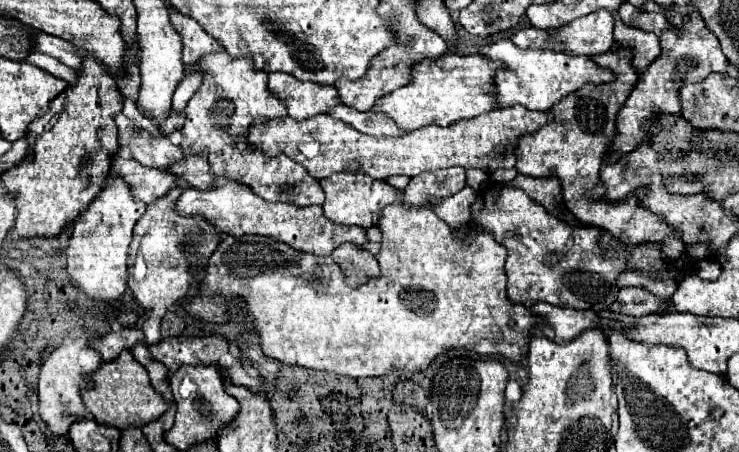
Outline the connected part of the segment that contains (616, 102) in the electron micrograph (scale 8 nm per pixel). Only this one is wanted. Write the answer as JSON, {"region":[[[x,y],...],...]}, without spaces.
{"region":[[[620,48],[616,56],[594,56],[594,60],[600,60],[604,68],[610,68],[616,78],[606,84],[584,84],[580,90],[556,102],[552,110],[548,110],[552,112],[554,120],[546,122],[532,134],[522,134],[518,138],[516,168],[520,174],[534,178],[558,178],[566,208],[572,210],[572,214],[586,226],[606,228],[624,244],[658,242],[664,248],[664,254],[668,254],[670,260],[676,260],[682,256],[684,244],[680,242],[680,238],[672,238],[672,230],[668,228],[662,216],[656,216],[642,208],[636,196],[630,196],[624,202],[606,202],[600,196],[604,194],[604,186],[598,180],[600,162],[612,138],[616,136],[616,116],[638,80],[636,70],[632,68],[632,56],[634,54],[630,48]]]}

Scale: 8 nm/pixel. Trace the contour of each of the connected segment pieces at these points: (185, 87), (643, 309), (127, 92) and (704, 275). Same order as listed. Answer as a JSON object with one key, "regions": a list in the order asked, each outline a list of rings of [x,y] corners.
{"regions":[[[[188,76],[188,78],[184,78],[180,82],[180,86],[176,88],[172,99],[172,108],[176,114],[182,114],[184,112],[188,100],[192,98],[192,94],[196,90],[196,86],[200,86],[200,78],[198,76],[192,76],[192,78]]],[[[620,288],[614,304],[610,306],[612,312],[628,314],[628,316],[644,316],[644,314],[654,314],[660,310],[662,300],[650,294],[644,288]]],[[[132,62],[132,64],[128,66],[126,78],[120,82],[120,90],[122,90],[124,96],[136,100],[138,88],[140,88],[140,72],[138,72],[138,66],[134,66],[134,62]]],[[[704,258],[698,262],[696,266],[696,276],[702,278],[702,280],[716,280],[720,276],[720,264],[712,258]]]]}

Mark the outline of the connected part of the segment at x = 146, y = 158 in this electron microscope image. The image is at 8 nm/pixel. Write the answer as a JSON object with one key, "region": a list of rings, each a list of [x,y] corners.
{"region":[[[122,112],[116,116],[116,126],[120,130],[120,146],[128,146],[132,158],[138,160],[142,166],[168,170],[184,158],[182,148],[170,144],[166,136],[152,138],[150,134],[136,132],[138,128],[130,124],[130,120]]]}

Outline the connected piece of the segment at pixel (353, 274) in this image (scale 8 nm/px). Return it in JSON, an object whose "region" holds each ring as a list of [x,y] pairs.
{"region":[[[352,244],[338,246],[332,252],[332,258],[346,272],[346,278],[348,278],[350,286],[360,286],[368,276],[378,276],[380,274],[376,258],[370,252],[358,250]]]}

